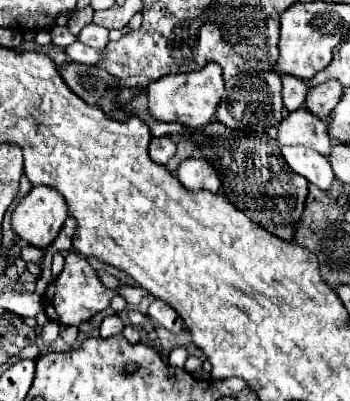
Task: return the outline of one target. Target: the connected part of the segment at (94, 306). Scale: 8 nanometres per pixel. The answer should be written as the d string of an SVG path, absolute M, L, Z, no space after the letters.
M69 252L65 256L65 268L63 268L63 272L45 290L43 304L45 304L45 312L47 312L49 320L53 320L57 324L63 324L63 326L79 326L81 322L89 320L97 312L105 310L111 304L113 296L115 296L115 292L107 290L101 284L97 272L89 266L89 262L85 260L85 256L81 256L77 252Z

